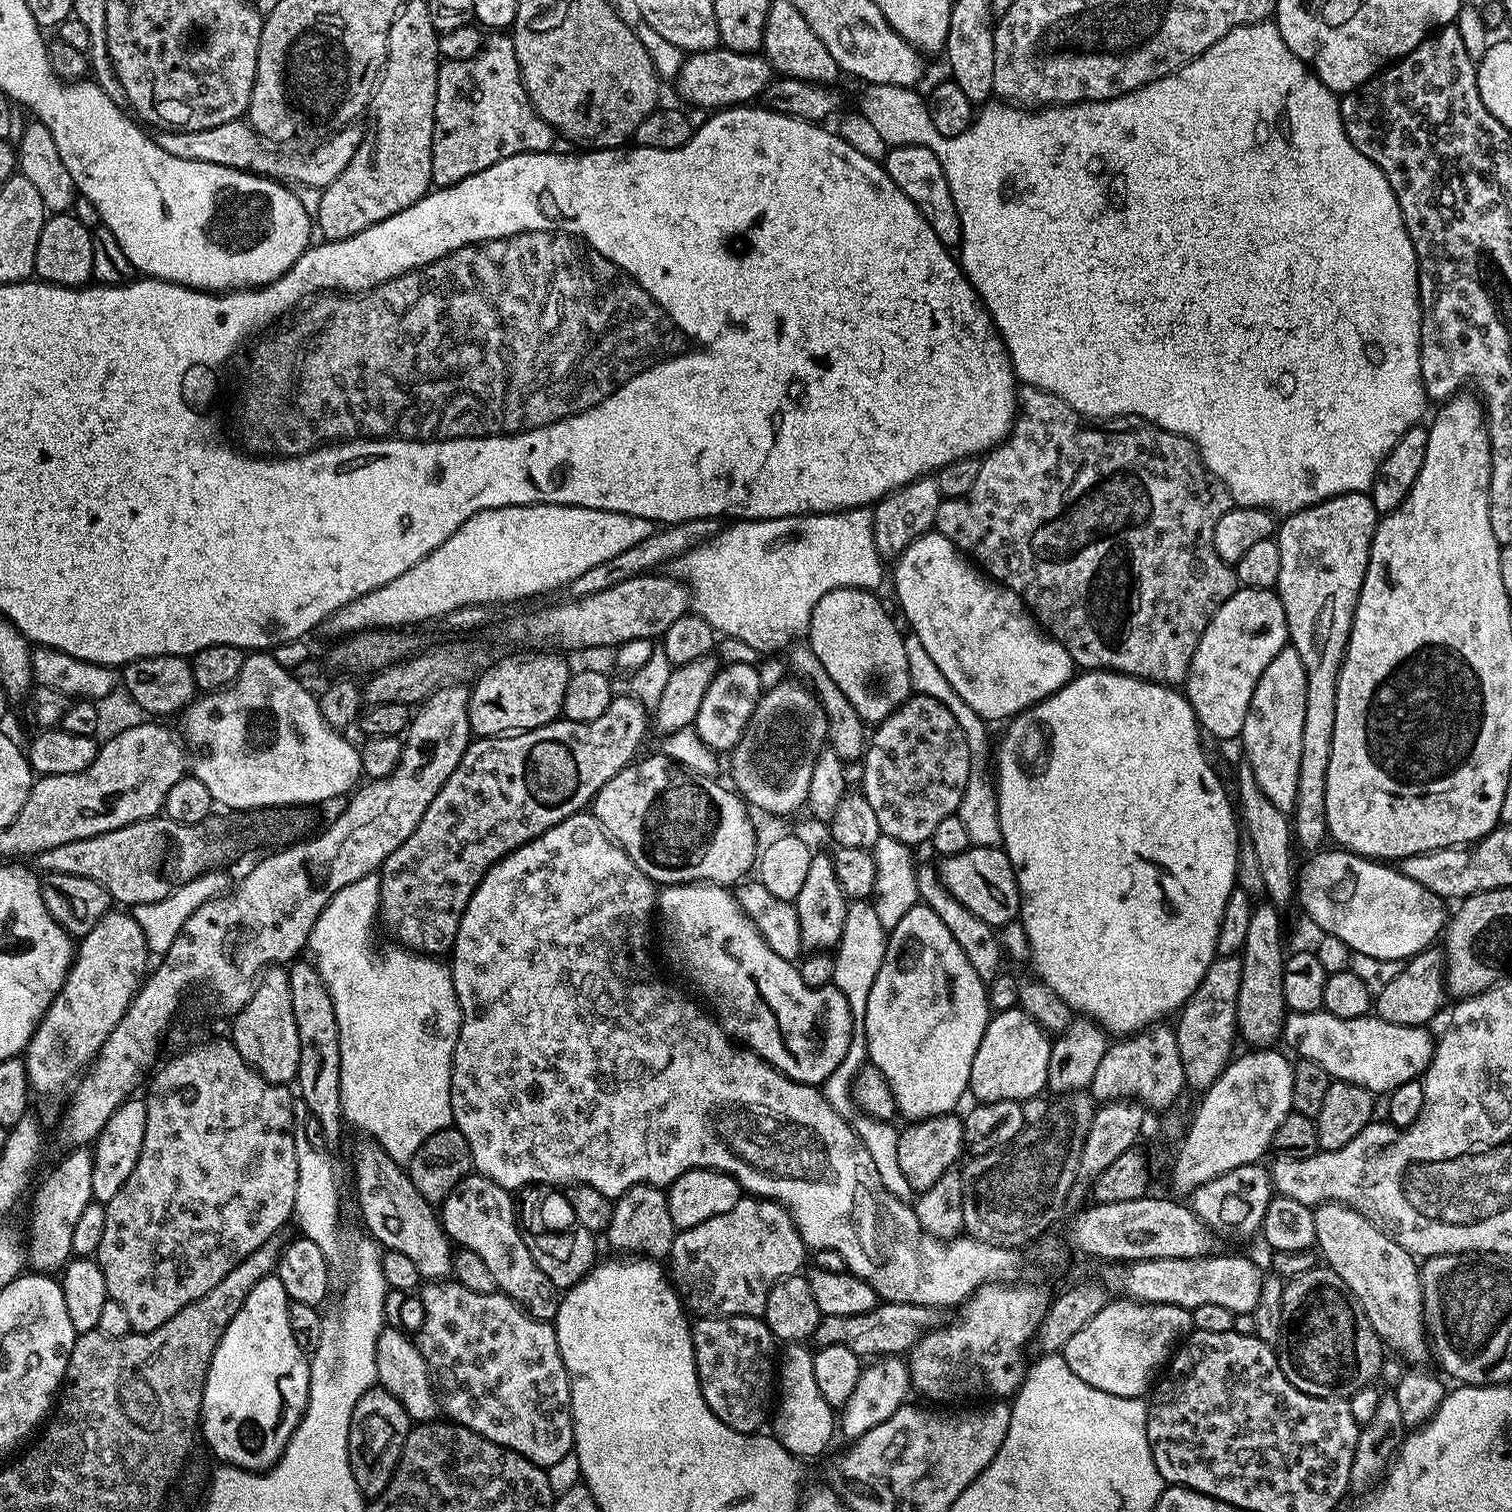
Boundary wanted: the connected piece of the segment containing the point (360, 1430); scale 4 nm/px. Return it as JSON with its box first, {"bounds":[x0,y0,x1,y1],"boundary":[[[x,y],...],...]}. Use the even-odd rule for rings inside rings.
{"bounds":[348,1386,410,1498],"boundary":[[[379,1386],[364,1394],[352,1415],[348,1457],[352,1480],[358,1486],[361,1497],[375,1498],[390,1486],[390,1478],[400,1461],[402,1446],[410,1431],[410,1421],[406,1410],[385,1388]]]}

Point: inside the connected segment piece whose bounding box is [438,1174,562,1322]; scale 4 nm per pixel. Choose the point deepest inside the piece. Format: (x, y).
(480, 1216)

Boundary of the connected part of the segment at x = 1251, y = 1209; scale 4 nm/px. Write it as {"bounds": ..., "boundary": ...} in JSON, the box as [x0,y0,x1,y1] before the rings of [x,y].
{"bounds":[1190,1165,1274,1236],"boundary":[[[1245,1165],[1232,1172],[1224,1172],[1191,1193],[1190,1207],[1201,1220],[1221,1236],[1252,1236],[1261,1231],[1264,1215],[1274,1199],[1272,1177],[1260,1166]]]}

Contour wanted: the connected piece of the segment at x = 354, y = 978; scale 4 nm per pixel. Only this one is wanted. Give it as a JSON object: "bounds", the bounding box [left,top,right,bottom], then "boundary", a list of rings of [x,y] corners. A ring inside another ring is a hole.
{"bounds":[314,892,462,1166],"boundary":[[[372,892],[364,900],[352,900],[352,904],[348,904],[348,896],[340,896],[340,904],[320,924],[320,940],[314,945],[314,967],[328,987],[338,1018],[343,1119],[369,1132],[369,1137],[390,1159],[404,1166],[416,1159],[435,1132],[452,1124],[452,1055],[460,1041],[462,1017],[452,969],[447,963],[403,947],[388,948],[385,952],[376,949],[372,919],[376,912],[378,916],[381,904],[382,900],[372,900]]]}

